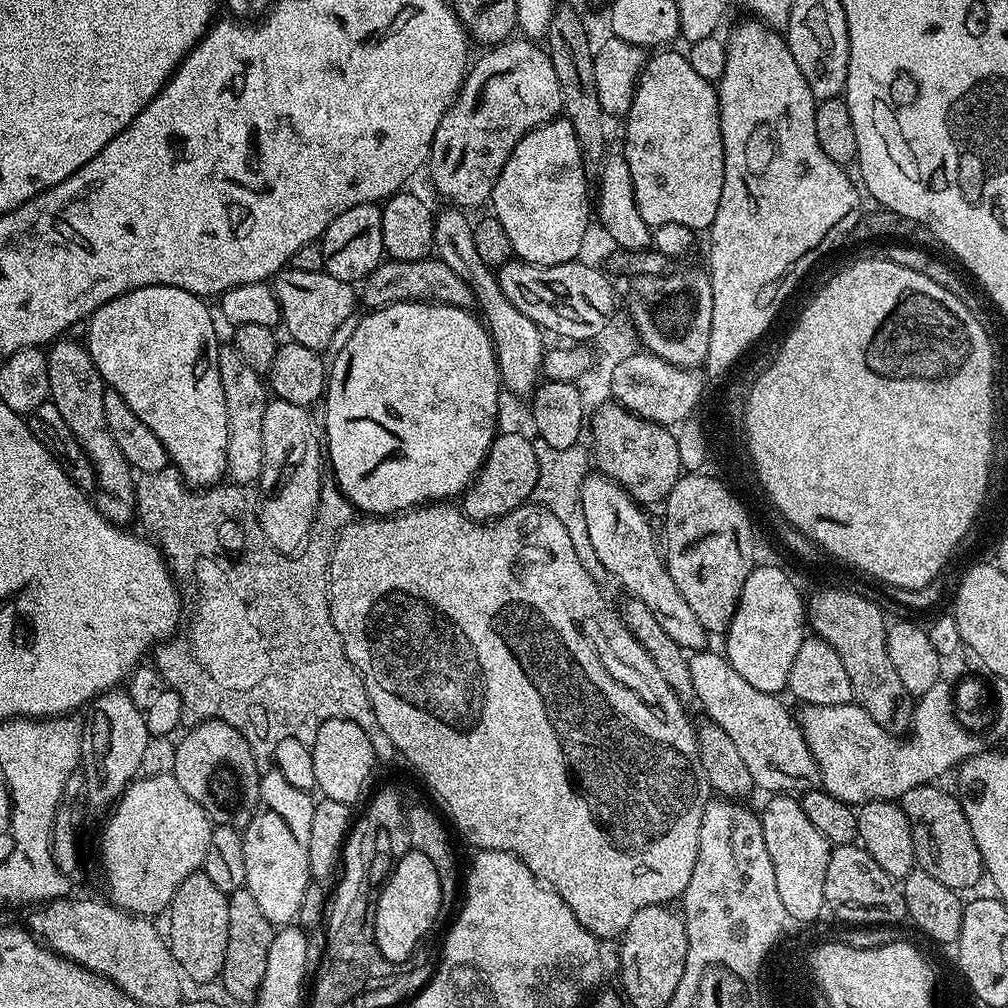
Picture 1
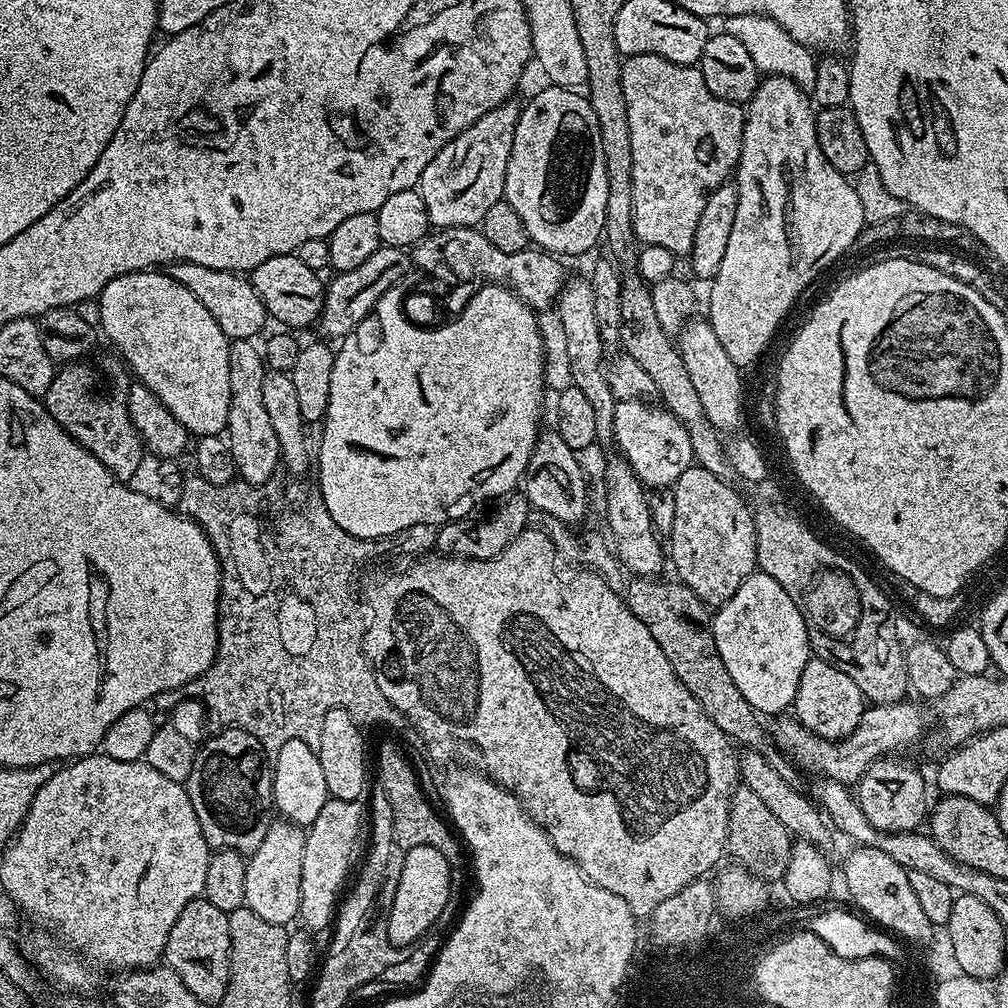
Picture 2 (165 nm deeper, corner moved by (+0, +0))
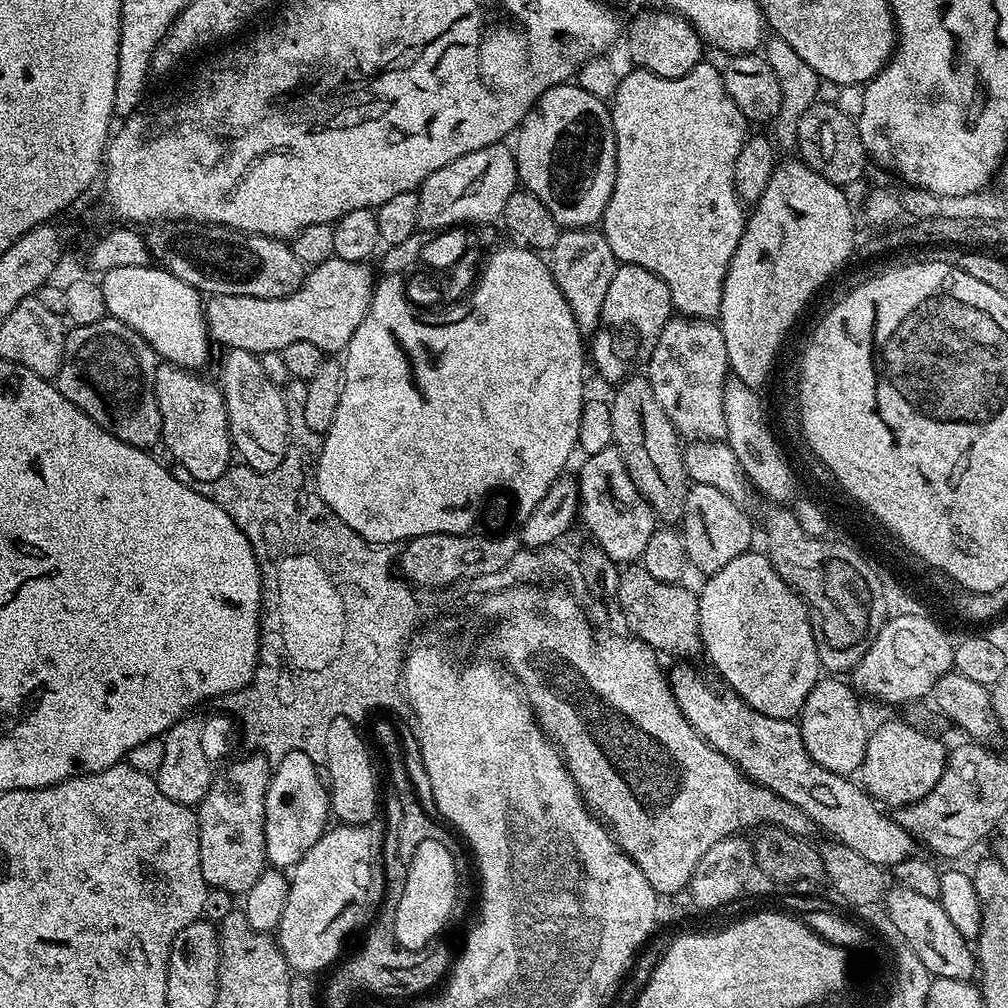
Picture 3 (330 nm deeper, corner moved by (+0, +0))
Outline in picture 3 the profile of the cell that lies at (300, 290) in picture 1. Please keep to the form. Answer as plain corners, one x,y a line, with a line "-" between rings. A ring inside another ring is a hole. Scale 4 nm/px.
165,220
153,223
147,229
146,239
153,261
170,274
182,278
182,282
194,286
201,294
286,298
291,292
298,290
306,275
306,265
294,258
291,243
275,240
272,236
239,232
221,224
206,224
198,220

